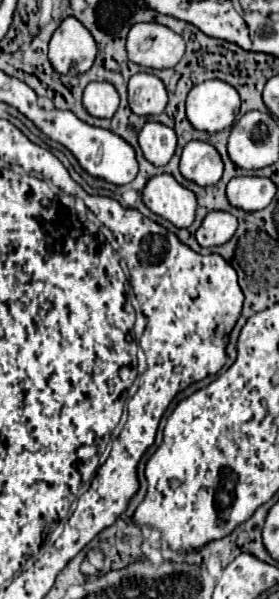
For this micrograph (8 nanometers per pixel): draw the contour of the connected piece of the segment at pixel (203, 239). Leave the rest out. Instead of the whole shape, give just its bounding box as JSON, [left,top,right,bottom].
[196,212,238,248]

